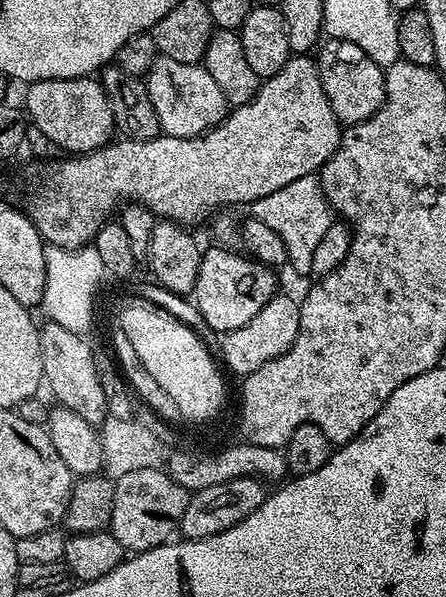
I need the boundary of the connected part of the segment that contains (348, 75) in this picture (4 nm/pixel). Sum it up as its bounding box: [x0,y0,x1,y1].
[317,40,385,127]

